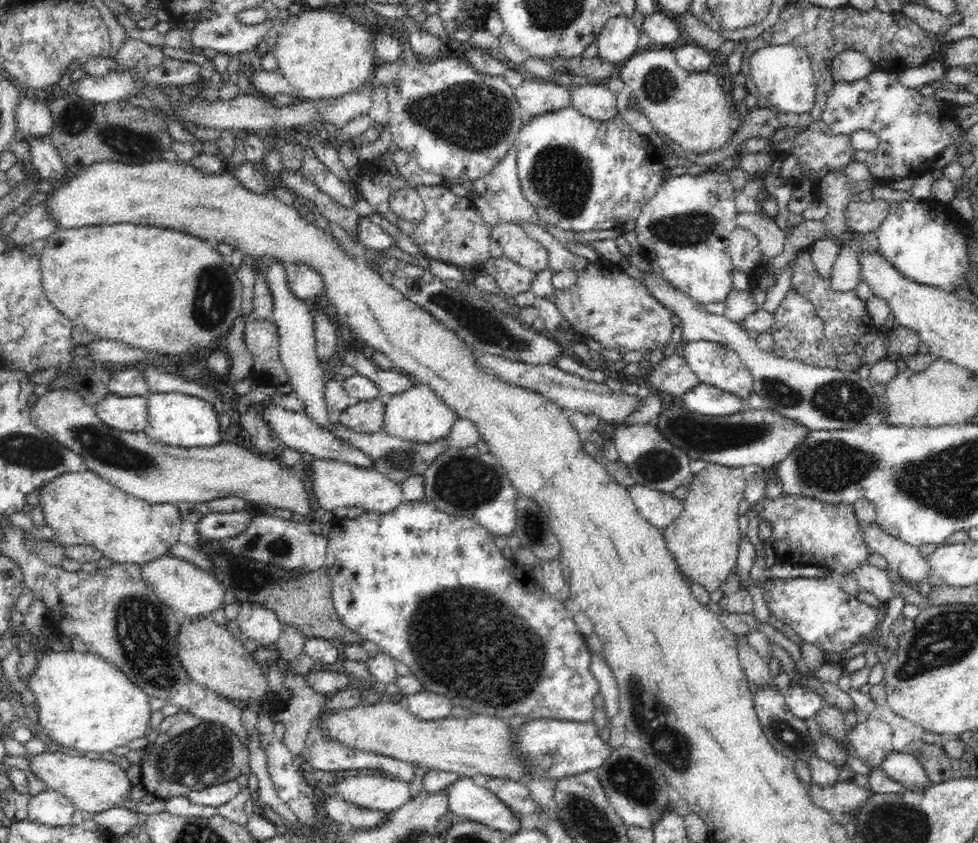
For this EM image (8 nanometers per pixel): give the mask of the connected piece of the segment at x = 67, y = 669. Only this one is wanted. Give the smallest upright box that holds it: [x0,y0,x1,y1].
[26,650,150,751]

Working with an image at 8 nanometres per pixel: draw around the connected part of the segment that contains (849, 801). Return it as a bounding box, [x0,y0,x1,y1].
[808,780,873,817]

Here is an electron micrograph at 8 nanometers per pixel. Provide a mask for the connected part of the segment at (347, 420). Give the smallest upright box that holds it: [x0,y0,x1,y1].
[334,398,385,434]

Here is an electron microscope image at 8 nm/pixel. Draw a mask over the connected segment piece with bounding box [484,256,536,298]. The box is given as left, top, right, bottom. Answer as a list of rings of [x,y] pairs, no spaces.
[[[504,256],[488,258],[484,268],[497,282],[497,286],[501,288],[502,292],[510,298],[522,294],[522,292],[528,292],[530,282],[536,274]]]

